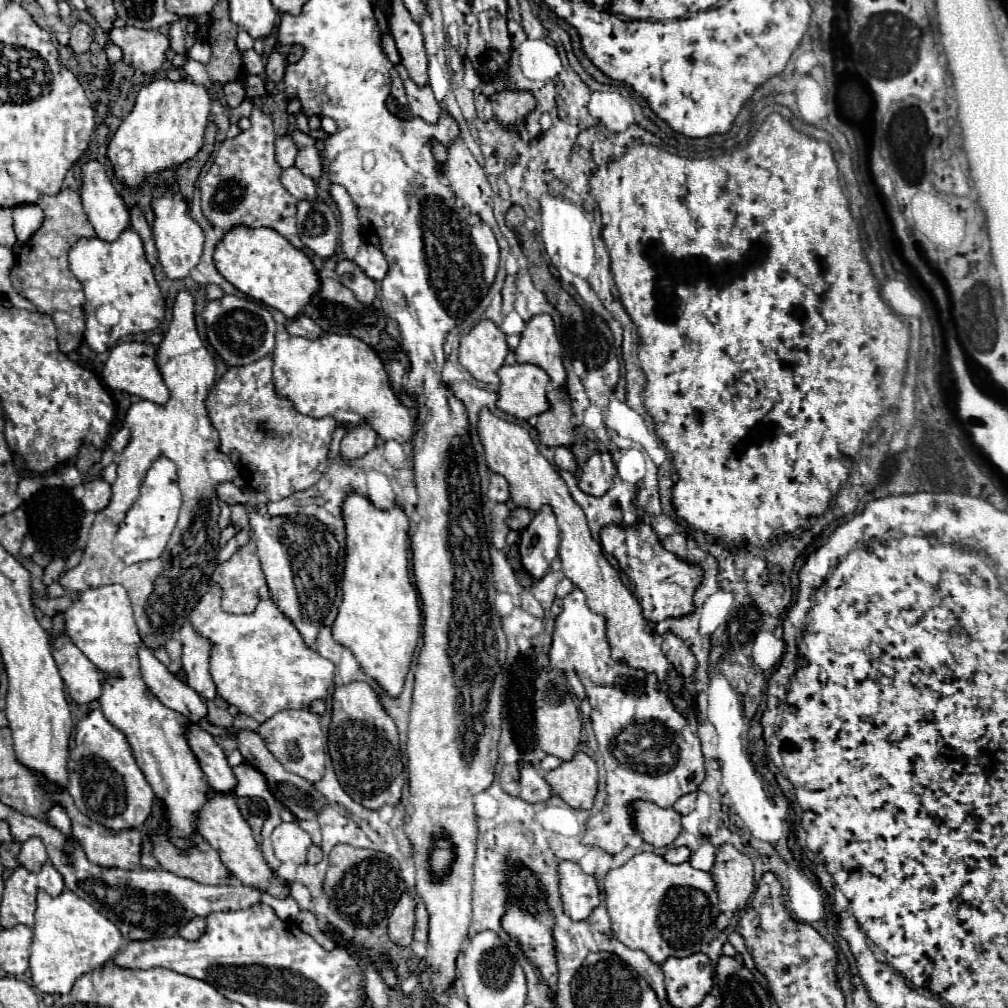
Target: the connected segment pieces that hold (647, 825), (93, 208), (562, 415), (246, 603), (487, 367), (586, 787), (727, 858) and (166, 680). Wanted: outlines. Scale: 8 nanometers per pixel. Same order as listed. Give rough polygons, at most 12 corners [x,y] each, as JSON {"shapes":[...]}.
{"shapes":[[[635,803],[635,827],[645,843],[669,847],[681,815]],[[99,161],[81,165],[81,203],[97,237],[115,241],[129,209]],[[549,387],[551,407],[539,415],[539,439],[547,447],[571,447],[575,425],[563,387]],[[249,539],[211,579],[227,613],[253,613],[267,591]],[[489,319],[461,337],[459,361],[477,381],[499,385],[505,333]],[[575,753],[545,775],[575,809],[591,809],[599,775],[595,761]],[[717,849],[711,877],[719,909],[743,909],[755,891],[753,861]],[[149,647],[139,649],[147,687],[165,707],[191,723],[207,705],[187,683],[169,673]]]}

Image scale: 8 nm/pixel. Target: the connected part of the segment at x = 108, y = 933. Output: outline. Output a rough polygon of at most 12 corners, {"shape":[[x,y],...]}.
{"shape":[[73,891],[37,893],[31,979],[69,993],[123,945]]}

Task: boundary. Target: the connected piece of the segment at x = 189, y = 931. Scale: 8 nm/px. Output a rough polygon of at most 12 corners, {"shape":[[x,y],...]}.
{"shape":[[193,917],[179,929],[179,937],[193,941],[203,935],[205,919]]}

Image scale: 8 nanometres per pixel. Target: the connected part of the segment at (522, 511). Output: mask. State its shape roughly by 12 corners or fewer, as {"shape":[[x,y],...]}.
{"shape":[[525,507],[511,511],[507,525],[523,531],[533,519]]}

